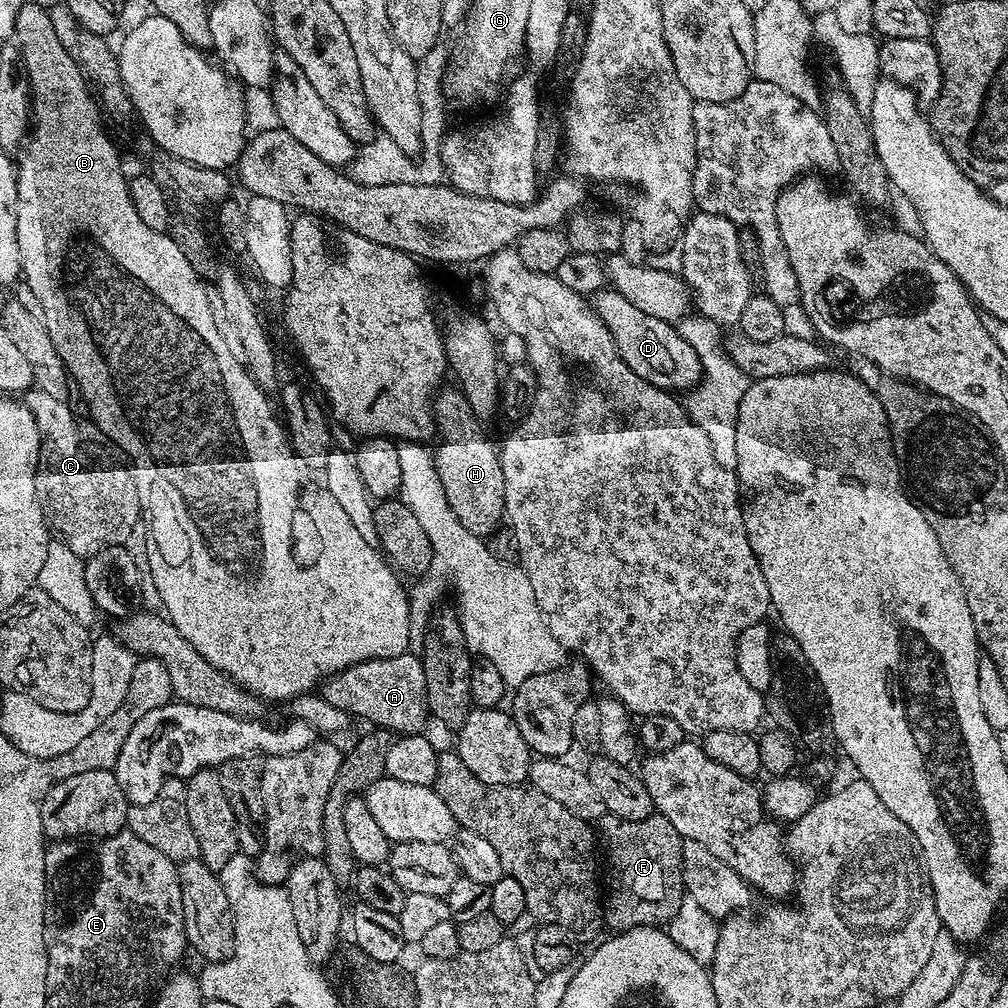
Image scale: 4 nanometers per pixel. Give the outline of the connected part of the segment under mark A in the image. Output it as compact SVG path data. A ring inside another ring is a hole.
M411 651L403 652L390 658L378 658L367 660L361 664L355 664L347 668L345 672L336 672L329 676L322 684L322 695L330 706L338 706L338 710L347 712L349 717L361 716L369 720L369 725L376 728L386 728L393 734L420 734L425 731L424 727L430 723L430 715L427 704L426 674L423 670L423 662L419 655Z

